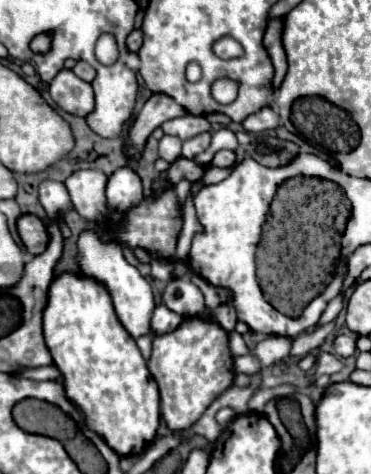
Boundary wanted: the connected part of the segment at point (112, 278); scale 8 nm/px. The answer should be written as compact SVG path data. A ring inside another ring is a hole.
M86 229L82 231L78 239L78 253L76 253L76 263L80 267L80 273L88 279L94 279L102 283L114 303L114 311L124 325L124 329L136 339L140 335L146 335L150 331L150 315L154 311L154 293L150 283L140 275L140 271L130 265L124 259L124 253L120 249L120 241L114 239L110 243L104 243L100 239L100 233L96 229Z

